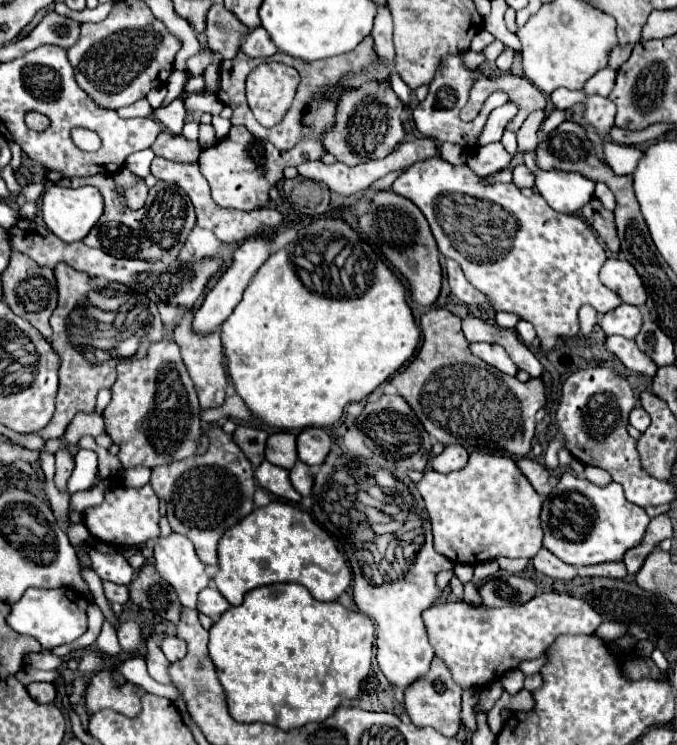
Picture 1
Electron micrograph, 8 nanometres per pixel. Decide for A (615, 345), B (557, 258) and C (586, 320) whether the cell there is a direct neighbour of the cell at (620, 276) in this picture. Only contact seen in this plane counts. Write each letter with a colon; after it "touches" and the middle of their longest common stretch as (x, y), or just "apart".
A: apart
B: touches (607, 286)
C: apart

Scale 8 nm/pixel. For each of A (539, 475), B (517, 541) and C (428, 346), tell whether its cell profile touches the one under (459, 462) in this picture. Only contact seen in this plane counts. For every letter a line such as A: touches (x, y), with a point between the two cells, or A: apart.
A: apart
B: touches (453, 470)
C: touches (459, 444)

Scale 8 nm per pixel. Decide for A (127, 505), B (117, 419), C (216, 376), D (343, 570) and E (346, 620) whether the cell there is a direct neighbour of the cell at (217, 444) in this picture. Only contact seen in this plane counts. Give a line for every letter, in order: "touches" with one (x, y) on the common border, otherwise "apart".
A: touches (154, 491)
B: touches (174, 461)
C: apart
D: touches (236, 523)
E: apart

